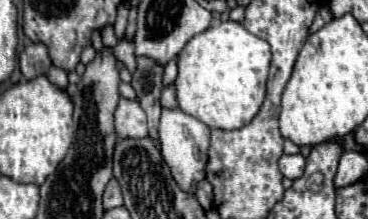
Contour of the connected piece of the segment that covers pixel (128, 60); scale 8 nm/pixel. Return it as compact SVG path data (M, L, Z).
M122 37L116 47L114 47L114 55L118 61L122 61L126 65L128 71L136 69L136 61L134 61L134 39L126 39Z

